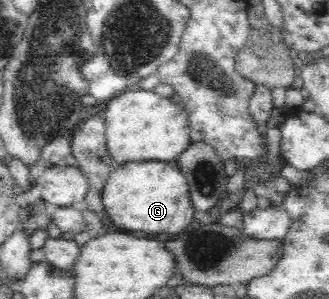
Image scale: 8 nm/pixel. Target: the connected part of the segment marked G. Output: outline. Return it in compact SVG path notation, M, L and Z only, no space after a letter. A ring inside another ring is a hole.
M169 162L114 166L101 197L104 212L116 227L125 229L127 233L141 233L147 239L153 235L179 237L195 225L187 180L179 173L178 166L169 165Z

